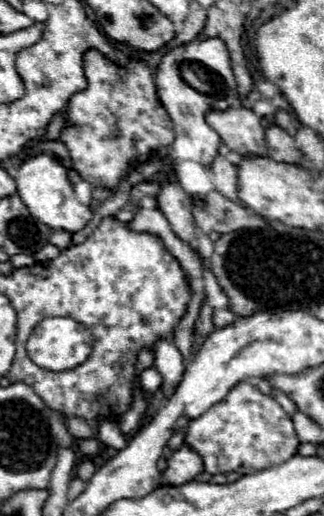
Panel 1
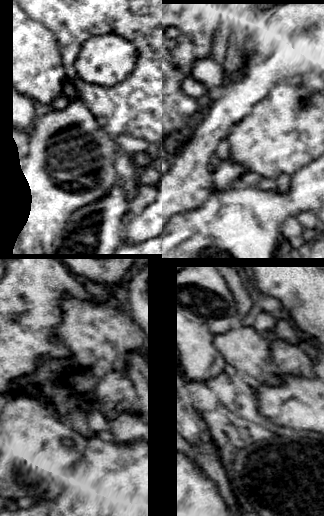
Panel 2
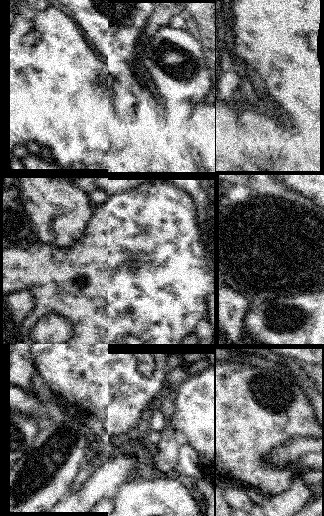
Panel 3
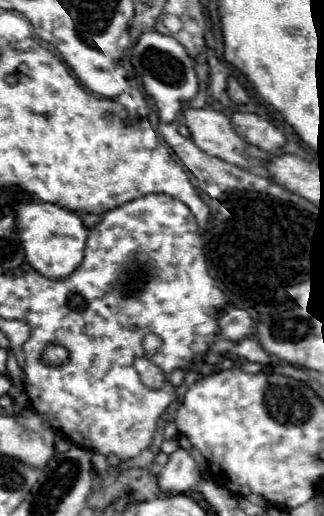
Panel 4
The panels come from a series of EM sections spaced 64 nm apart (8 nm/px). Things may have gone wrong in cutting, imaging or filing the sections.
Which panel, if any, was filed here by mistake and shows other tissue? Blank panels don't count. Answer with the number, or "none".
none

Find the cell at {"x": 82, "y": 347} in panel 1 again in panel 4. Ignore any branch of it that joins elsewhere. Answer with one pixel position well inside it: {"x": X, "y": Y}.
{"x": 55, "y": 356}

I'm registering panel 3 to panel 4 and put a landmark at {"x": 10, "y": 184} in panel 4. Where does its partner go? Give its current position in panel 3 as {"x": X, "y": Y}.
{"x": 30, "y": 147}

